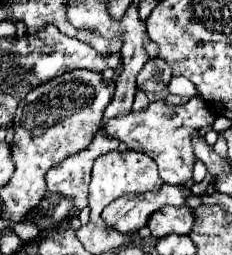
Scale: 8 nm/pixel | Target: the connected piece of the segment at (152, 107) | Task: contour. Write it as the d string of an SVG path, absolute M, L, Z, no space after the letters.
M192 97L188 103L180 107L168 105L166 101L154 101L148 105L146 111L140 113L130 111L128 115L112 119L106 127L106 133L126 143L128 149L146 153L150 159L154 159L158 169L162 171L162 181L172 185L172 183L186 183L192 179L192 169L196 161L192 151L192 133L200 127L212 125L214 119L216 113L212 111L212 105L204 103L204 99L200 97Z

